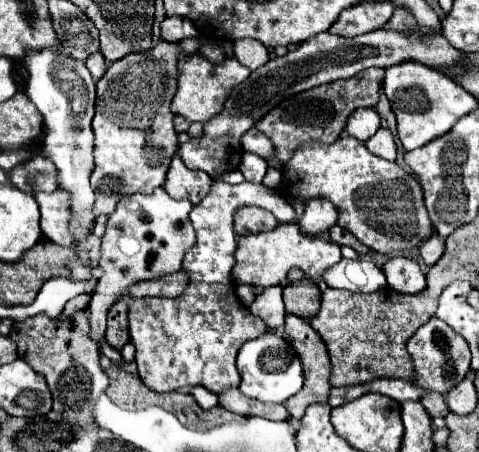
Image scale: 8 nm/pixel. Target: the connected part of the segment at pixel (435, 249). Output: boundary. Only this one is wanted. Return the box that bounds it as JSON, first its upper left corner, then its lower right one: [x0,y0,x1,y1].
[420,235,444,267]

